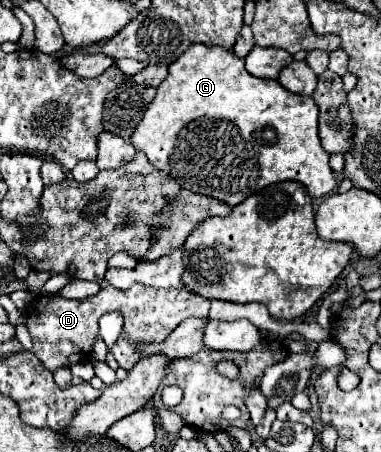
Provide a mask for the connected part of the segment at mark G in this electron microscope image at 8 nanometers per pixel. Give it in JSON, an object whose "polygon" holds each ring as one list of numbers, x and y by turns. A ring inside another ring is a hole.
{"polygon":[[194,44,184,56,172,62,170,74,156,88,156,96,132,132,130,142,182,188,216,198,228,206,236,206,258,190,286,180,300,182,312,198,330,194,336,188,334,172,328,164,330,156,318,138,318,108,314,100,284,90,276,80,250,76,244,60,236,58,232,50]]}

